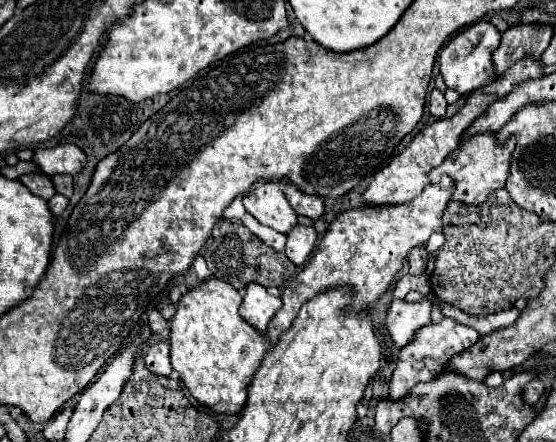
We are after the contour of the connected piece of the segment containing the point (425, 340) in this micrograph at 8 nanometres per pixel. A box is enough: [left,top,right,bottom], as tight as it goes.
[387,318,479,402]

